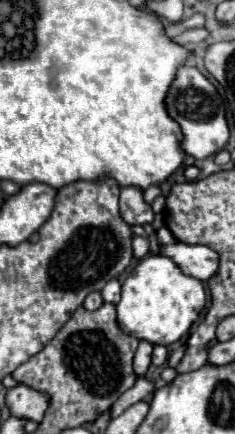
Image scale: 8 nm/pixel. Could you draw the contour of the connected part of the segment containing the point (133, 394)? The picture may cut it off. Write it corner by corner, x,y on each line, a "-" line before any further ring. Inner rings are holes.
139,376
137,380
135,380
135,384
123,394
123,396
119,396
117,398
117,402
113,404
113,408
111,408
111,414
113,414
113,418
115,416
119,416
123,410
127,410
129,406
133,406
135,402
139,402
139,400
143,400
147,394
151,394
153,392
153,382
151,380
147,380
145,376

